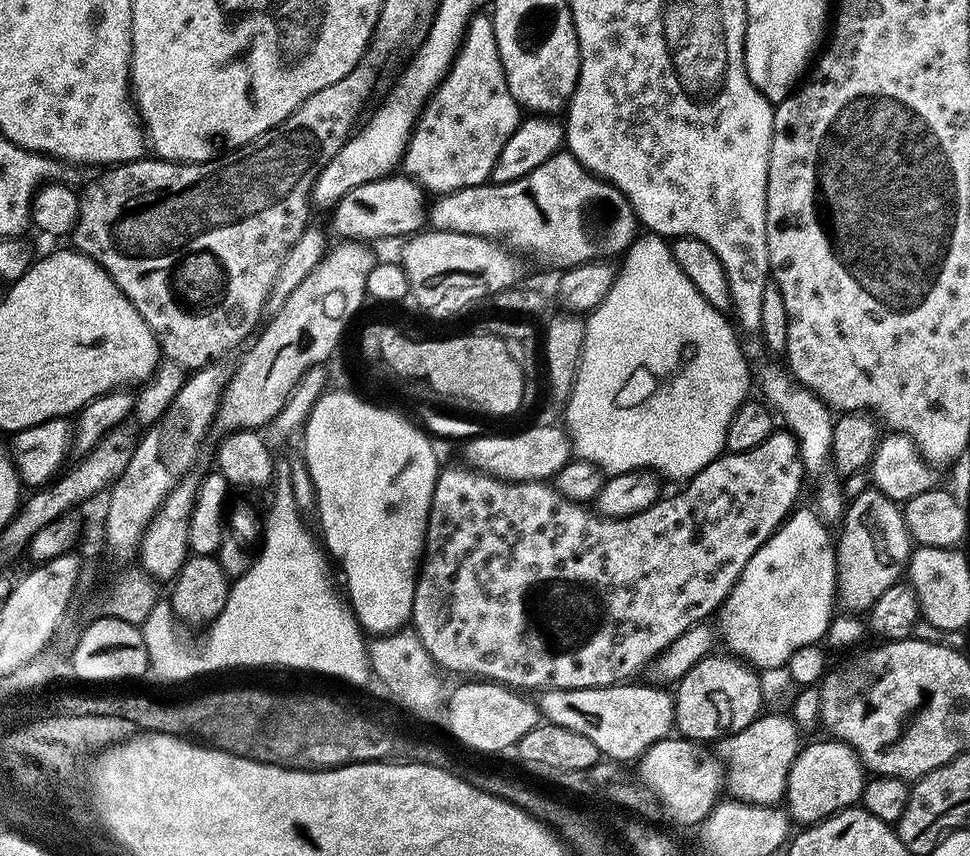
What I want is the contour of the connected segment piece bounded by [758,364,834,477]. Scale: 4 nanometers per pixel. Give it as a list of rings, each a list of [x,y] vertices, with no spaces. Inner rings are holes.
[[[764,364],[758,372],[758,384],[763,403],[777,417],[784,419],[783,427],[791,432],[800,447],[800,457],[804,463],[805,473],[809,477],[820,476],[824,471],[829,471],[830,457],[832,455],[832,425],[833,413],[827,404],[813,392],[796,383],[787,367],[776,364]]]

